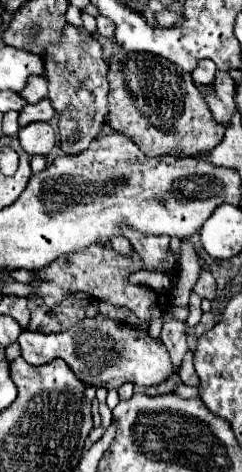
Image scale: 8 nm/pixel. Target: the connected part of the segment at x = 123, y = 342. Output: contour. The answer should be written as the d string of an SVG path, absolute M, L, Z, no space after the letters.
M96 315L92 319L80 321L72 329L64 333L38 333L26 331L18 337L18 345L22 349L22 357L30 365L44 365L54 359L64 359L76 377L92 387L118 389L122 383L136 385L160 385L170 375L174 375L174 367L170 363L170 355L162 341L156 341L148 335L148 331L134 329L130 325L122 325L108 317Z

